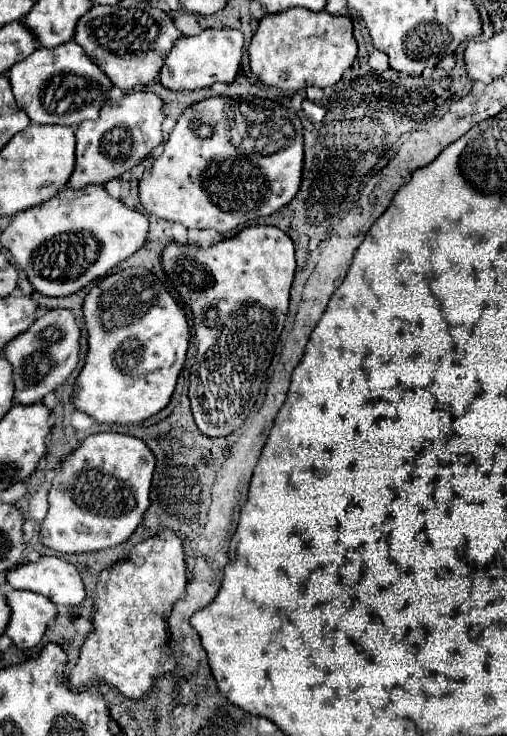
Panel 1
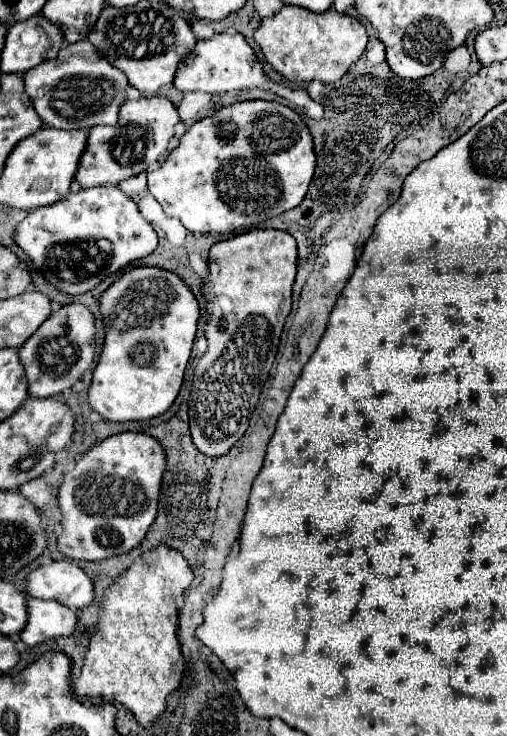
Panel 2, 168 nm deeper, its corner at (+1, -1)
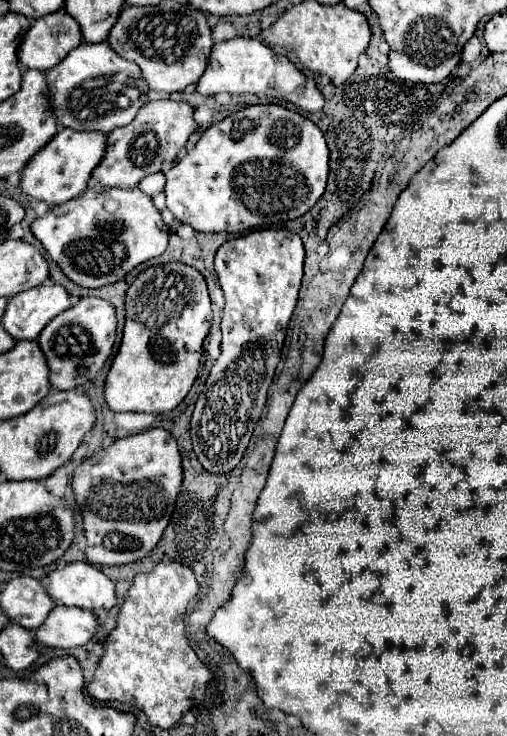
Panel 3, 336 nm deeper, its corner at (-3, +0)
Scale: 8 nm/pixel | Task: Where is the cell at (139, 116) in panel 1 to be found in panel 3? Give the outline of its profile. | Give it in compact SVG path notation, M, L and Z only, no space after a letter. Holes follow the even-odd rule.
M156 100L156 102L148 102L140 108L140 112L136 114L136 118L124 126L124 128L116 128L108 134L108 150L104 160L98 164L98 168L92 172L92 178L100 180L102 186L106 188L134 188L138 186L138 182L142 178L146 178L148 174L160 172L160 168L166 162L174 162L178 152L184 148L184 144L188 142L188 136L198 128L198 124L194 122L194 108L188 102L176 102L176 100Z

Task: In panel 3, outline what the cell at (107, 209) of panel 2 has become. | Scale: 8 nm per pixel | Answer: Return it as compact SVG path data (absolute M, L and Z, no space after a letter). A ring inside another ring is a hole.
M88 188L80 198L54 206L52 212L34 220L32 232L72 282L84 288L100 288L122 280L138 264L164 254L170 226L162 222L152 198L138 188Z

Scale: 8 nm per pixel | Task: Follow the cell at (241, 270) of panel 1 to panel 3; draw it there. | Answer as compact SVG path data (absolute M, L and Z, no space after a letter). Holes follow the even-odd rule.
M256 230L226 242L224 246L220 246L216 254L216 272L226 298L222 316L222 354L212 366L212 372L206 380L204 396L198 396L190 424L194 454L198 456L204 470L208 470L210 474L232 472L242 460L244 450L248 448L254 426L264 410L270 382L280 362L286 326L298 302L302 266L304 266L304 244L300 236L290 230Z

